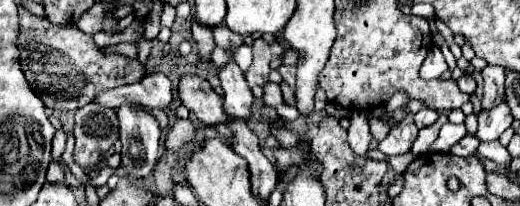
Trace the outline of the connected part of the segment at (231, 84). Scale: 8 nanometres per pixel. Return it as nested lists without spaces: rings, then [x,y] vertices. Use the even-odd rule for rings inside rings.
[[[227,49],[227,53],[229,53],[229,63],[217,69],[217,77],[225,91],[223,107],[225,107],[227,115],[235,115],[239,119],[249,119],[253,93],[247,87],[239,65],[235,63],[235,57],[233,57],[235,49]]]

